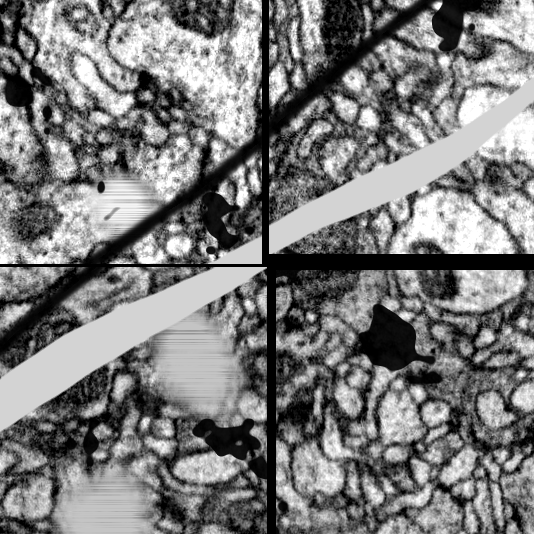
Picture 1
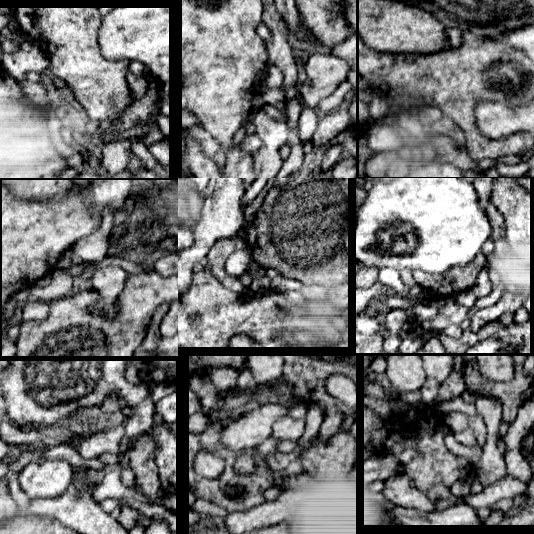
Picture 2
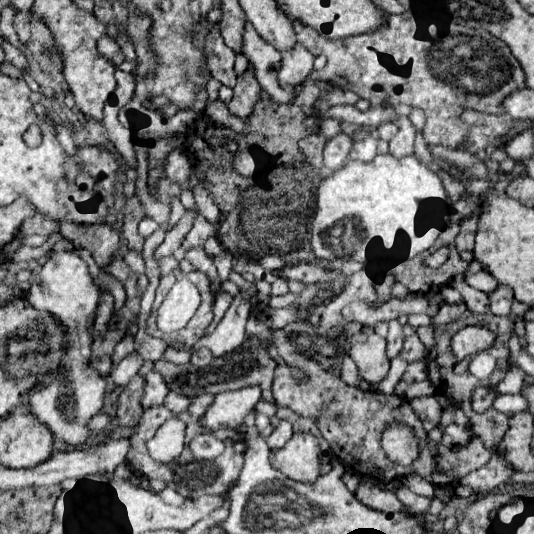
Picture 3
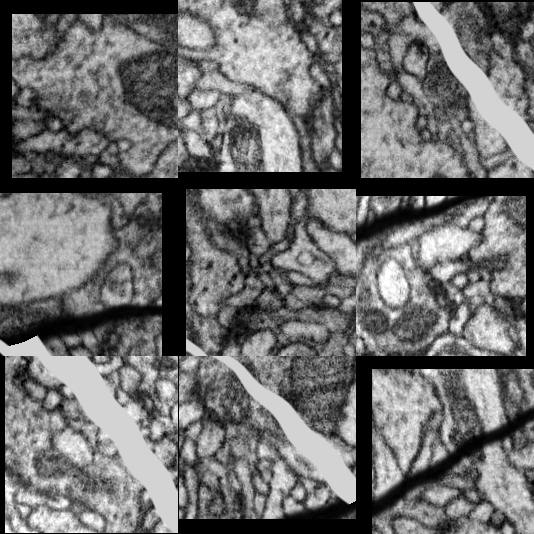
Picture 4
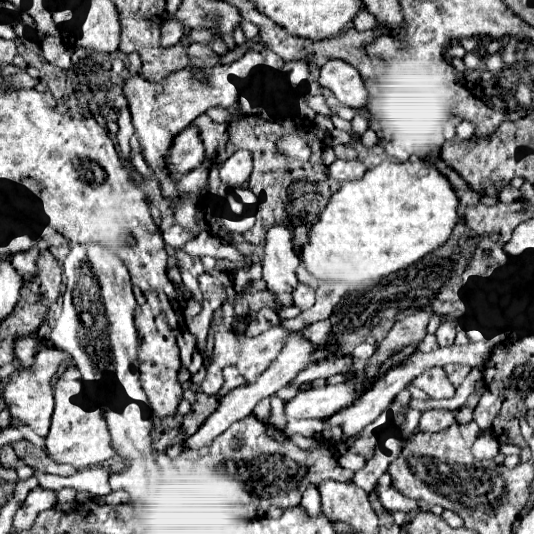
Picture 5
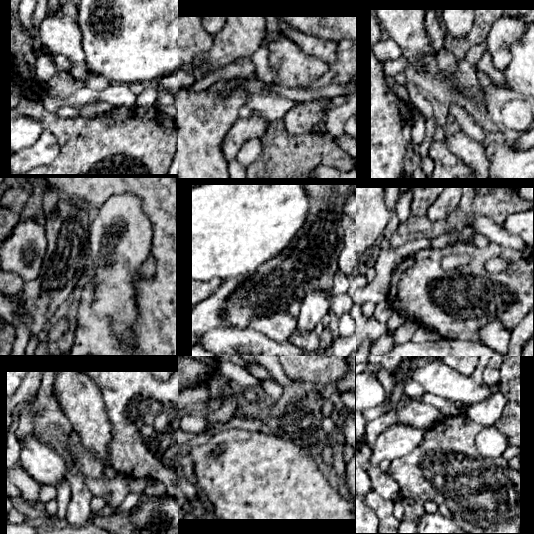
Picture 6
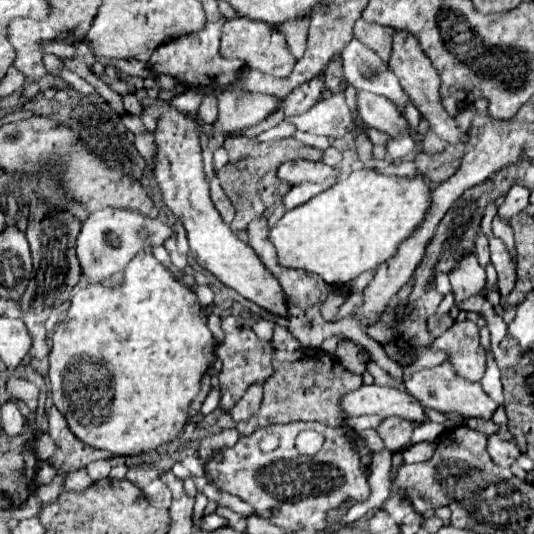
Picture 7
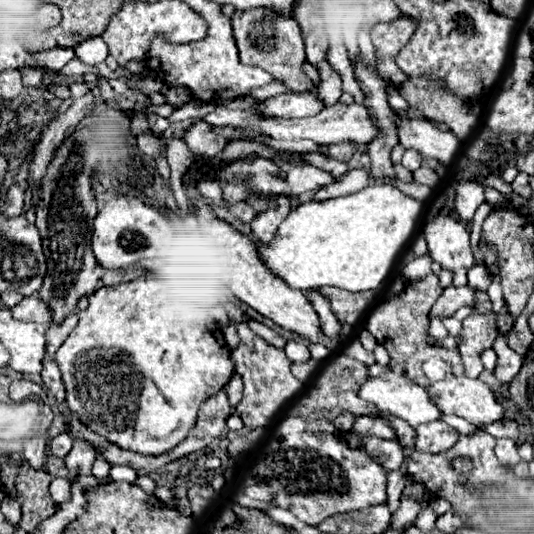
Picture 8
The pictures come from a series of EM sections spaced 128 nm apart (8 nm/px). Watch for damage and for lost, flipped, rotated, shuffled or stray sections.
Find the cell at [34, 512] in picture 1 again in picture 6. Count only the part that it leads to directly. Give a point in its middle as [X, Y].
[270, 489]

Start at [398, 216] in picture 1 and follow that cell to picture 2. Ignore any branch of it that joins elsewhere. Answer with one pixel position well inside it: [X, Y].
[398, 170]

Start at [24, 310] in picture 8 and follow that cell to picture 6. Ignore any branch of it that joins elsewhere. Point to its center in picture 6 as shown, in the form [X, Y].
[8, 283]

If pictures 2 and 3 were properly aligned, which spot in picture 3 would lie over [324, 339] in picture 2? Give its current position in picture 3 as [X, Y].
[298, 334]

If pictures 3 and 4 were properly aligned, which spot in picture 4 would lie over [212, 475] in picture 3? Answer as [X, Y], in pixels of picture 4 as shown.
[401, 333]

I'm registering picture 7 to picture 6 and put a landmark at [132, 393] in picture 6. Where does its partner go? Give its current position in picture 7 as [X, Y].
[447, 25]

